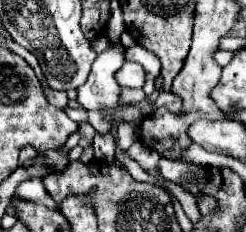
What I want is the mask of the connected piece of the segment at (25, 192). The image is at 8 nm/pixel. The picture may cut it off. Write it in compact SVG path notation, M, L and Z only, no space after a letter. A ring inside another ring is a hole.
M34 177L34 179L26 179L22 181L18 187L16 187L16 195L24 201L34 201L34 203L42 203L50 209L56 209L56 203L50 195L46 195L44 191L44 185L42 185L42 179Z

